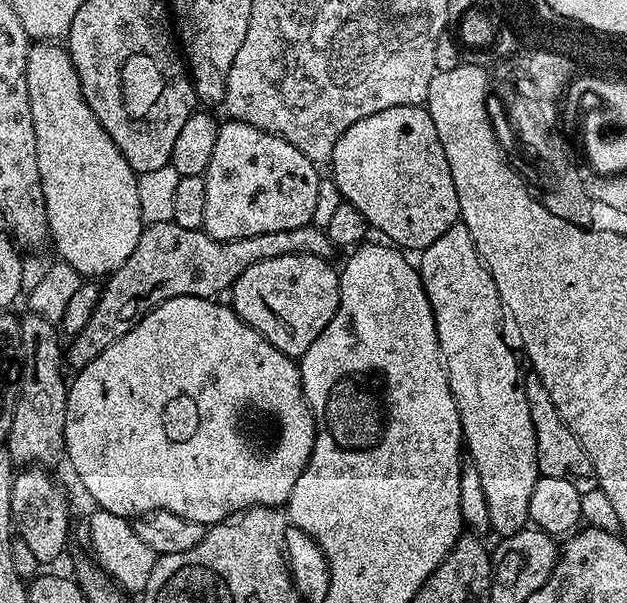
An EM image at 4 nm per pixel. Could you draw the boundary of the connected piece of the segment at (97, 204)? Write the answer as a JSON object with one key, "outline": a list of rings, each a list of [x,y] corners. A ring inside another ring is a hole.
{"outline":[[[56,42],[33,43],[28,49],[26,86],[30,86],[30,114],[34,118],[38,174],[46,202],[50,240],[56,243],[56,256],[79,272],[81,277],[107,277],[118,270],[126,258],[130,258],[146,227],[140,218],[137,173],[132,171],[108,131],[98,122],[94,110],[90,110],[67,47]]]}

